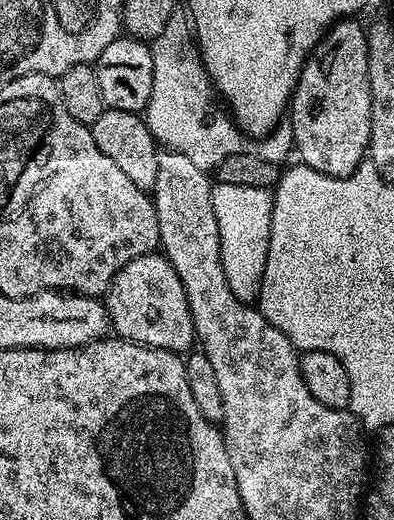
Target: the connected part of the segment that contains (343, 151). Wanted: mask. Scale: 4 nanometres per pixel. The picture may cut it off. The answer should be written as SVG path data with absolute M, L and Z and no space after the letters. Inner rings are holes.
M352 17L342 18L339 22L334 22L329 30L325 33L321 43L316 46L313 53L309 55L309 59L305 62L304 68L301 69L301 75L297 81L297 87L293 90L291 99L291 109L288 111L288 121L293 123L293 145L296 153L301 153L300 161L306 166L315 168L315 172L323 172L327 176L335 176L336 178L345 178L351 172L355 172L355 168L359 163L366 161L367 151L369 149L369 137L371 136L371 84L369 83L369 36L366 27L360 26L359 23L353 22Z

